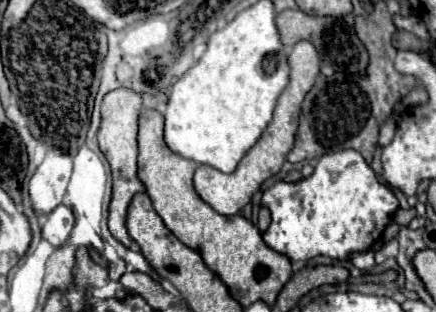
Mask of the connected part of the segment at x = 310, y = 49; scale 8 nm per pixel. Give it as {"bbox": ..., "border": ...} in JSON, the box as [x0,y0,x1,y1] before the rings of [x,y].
{"bbox":[195,40,321,216],"border":[[[301,40],[293,46],[291,54],[289,54],[289,68],[291,68],[291,80],[289,86],[283,90],[277,106],[275,106],[275,114],[271,124],[265,128],[263,136],[259,138],[259,142],[247,152],[247,156],[239,162],[237,170],[231,174],[225,174],[213,166],[199,166],[195,170],[195,190],[197,194],[219,214],[223,216],[235,216],[239,214],[239,210],[251,202],[251,196],[261,188],[261,184],[275,176],[281,166],[287,160],[287,154],[291,152],[293,144],[295,144],[295,136],[297,136],[297,128],[299,128],[299,114],[301,114],[301,104],[307,96],[307,92],[315,86],[319,74],[321,74],[321,58],[315,50],[315,46],[309,40]]]}

